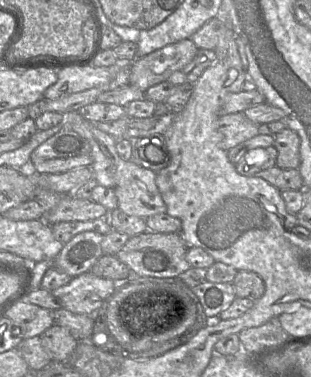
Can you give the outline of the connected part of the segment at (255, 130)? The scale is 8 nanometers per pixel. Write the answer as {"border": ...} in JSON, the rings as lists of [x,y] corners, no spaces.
{"border":[[[243,112],[224,114],[219,127],[222,134],[221,148],[228,150],[259,134],[259,125],[248,119]]]}

